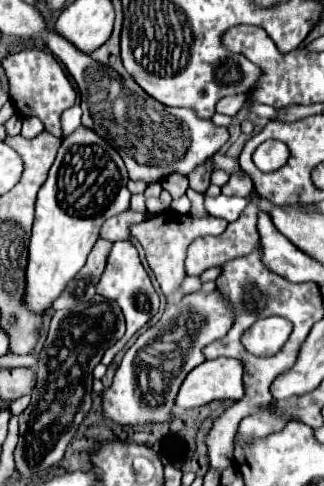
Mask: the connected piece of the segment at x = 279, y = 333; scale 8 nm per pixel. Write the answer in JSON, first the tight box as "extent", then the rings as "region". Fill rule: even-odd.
{"extent":[243,316,291,356],"region":[[[279,316],[259,320],[243,334],[243,346],[255,356],[273,356],[287,342],[291,322]]]}

